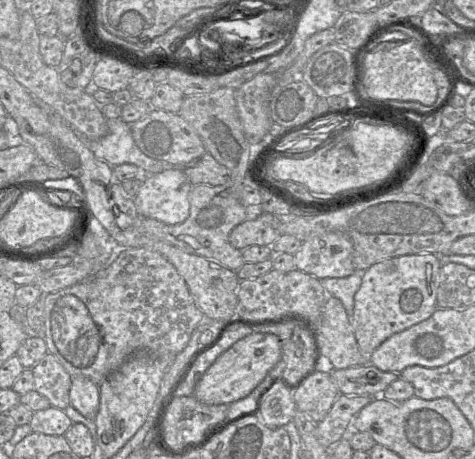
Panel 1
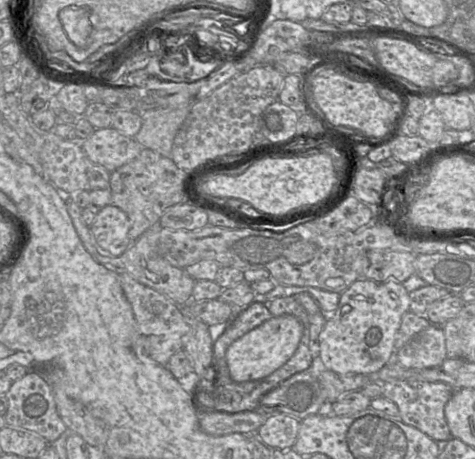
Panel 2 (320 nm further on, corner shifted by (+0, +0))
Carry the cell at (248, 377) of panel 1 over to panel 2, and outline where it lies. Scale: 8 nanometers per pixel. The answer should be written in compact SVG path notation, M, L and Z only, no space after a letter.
M293 315L272 317L250 330L227 349L224 367L234 382L243 383L265 378L283 366L295 353L304 333L301 321Z

